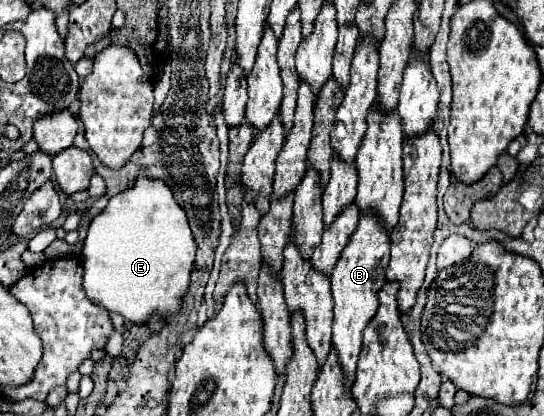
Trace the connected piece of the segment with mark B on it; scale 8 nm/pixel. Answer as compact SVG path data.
M361 214L357 232L351 236L351 242L345 246L341 260L331 276L331 296L333 296L333 348L339 360L339 366L345 376L345 388L351 388L355 382L357 356L363 346L363 330L377 314L379 298L377 292L385 284L385 270L389 264L389 234L379 218L373 214Z

